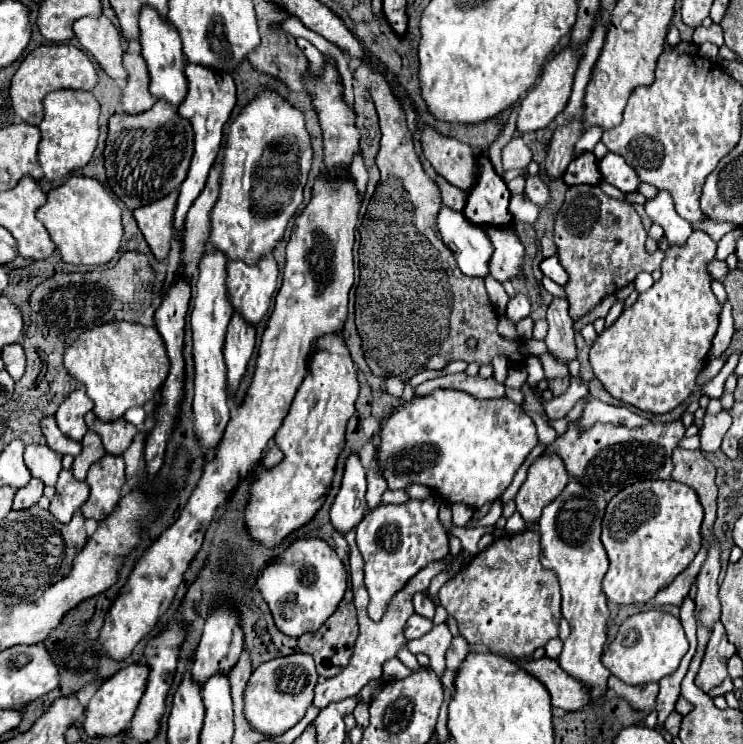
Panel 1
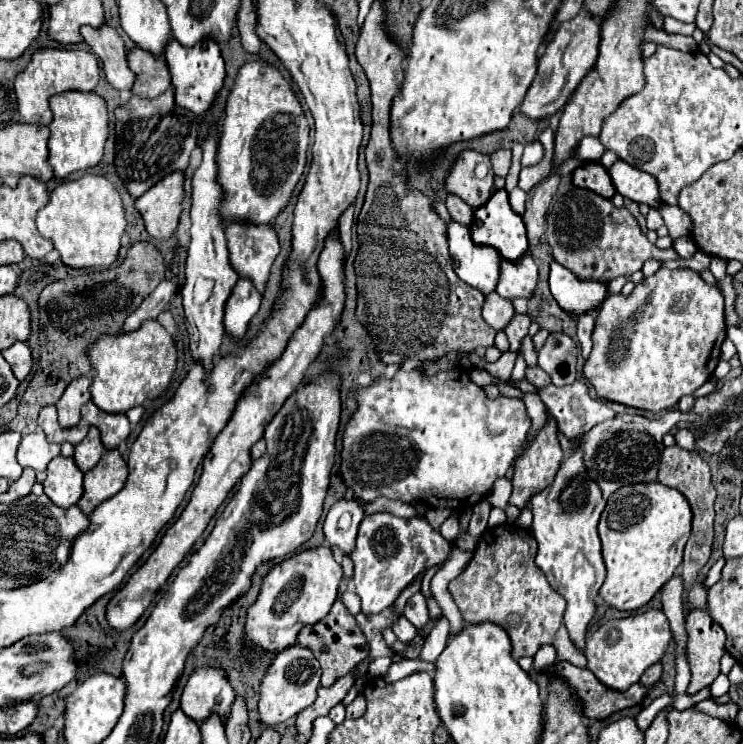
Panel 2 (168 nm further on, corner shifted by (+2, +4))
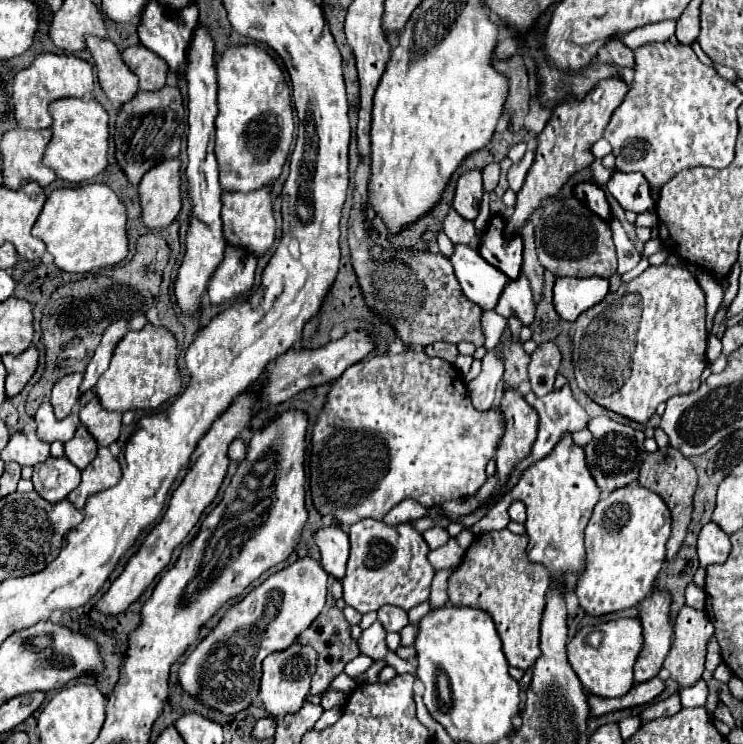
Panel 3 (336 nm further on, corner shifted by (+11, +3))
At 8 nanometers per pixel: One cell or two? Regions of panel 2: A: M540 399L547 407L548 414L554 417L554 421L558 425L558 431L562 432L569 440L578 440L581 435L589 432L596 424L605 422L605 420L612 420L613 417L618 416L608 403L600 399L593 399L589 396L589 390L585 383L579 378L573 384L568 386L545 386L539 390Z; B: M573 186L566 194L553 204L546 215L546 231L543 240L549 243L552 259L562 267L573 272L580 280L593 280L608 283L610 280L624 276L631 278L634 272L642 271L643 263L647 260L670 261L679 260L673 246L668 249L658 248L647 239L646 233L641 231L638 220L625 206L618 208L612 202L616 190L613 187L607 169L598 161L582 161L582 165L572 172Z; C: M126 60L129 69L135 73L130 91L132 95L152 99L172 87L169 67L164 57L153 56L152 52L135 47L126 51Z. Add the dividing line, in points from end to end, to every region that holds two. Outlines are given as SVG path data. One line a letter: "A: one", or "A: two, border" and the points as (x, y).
A: one
B: two, border (573, 186), (584, 187), (611, 199)
C: one

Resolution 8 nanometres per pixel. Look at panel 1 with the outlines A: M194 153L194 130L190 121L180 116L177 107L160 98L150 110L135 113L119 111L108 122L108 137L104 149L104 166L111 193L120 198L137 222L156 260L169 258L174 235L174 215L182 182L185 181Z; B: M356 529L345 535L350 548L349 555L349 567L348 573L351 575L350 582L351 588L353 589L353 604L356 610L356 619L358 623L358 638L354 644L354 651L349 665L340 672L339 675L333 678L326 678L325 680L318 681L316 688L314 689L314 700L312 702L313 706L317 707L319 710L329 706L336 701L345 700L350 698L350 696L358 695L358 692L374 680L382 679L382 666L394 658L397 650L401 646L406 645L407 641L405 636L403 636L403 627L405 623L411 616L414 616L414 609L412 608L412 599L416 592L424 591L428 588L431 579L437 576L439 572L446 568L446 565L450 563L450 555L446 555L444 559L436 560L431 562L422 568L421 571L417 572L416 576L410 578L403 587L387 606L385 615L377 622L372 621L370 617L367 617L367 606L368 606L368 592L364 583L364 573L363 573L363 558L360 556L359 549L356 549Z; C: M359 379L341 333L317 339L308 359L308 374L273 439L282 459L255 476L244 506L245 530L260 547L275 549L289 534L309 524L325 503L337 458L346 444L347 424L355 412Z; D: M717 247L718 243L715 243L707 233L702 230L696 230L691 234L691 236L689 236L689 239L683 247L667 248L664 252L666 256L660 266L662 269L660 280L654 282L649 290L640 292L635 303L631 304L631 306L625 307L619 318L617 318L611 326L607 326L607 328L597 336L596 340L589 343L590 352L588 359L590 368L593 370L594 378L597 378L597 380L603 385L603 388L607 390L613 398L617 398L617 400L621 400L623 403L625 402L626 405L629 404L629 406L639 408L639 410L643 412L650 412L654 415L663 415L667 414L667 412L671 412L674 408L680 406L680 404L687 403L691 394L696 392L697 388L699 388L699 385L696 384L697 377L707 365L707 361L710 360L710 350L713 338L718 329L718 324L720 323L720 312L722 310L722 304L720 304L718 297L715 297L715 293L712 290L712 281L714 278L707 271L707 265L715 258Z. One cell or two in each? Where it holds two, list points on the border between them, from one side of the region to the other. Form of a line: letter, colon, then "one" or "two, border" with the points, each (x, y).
A: two, border (178, 188), (172, 189), (159, 199), (135, 207), (132, 210)
B: one
C: one
D: one

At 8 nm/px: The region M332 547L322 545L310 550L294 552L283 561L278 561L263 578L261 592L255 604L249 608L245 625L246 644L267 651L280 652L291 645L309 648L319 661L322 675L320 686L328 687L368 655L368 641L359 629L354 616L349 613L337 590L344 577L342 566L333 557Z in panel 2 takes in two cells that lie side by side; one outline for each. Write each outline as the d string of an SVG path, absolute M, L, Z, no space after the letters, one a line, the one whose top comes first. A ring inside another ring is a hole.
M322 545L302 552L297 550L266 572L259 597L247 613L247 645L278 653L297 643L301 629L316 624L329 614L344 577L342 566L333 557L331 549Z
M337 597L329 614L316 624L301 629L295 643L309 648L319 661L322 670L320 686L323 687L334 684L336 680L341 679L341 676L345 676L345 673L353 671L355 666L368 655L368 641L359 629L354 616L345 607L341 598Z

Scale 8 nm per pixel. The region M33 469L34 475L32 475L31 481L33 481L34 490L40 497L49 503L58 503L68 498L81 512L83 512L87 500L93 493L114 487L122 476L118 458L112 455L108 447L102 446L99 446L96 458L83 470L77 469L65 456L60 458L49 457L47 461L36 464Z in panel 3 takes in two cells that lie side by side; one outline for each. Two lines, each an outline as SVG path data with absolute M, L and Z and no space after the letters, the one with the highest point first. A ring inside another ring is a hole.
M99 446L96 458L81 470L81 482L67 498L83 512L87 500L93 493L99 493L114 487L122 476L117 457L112 455L108 447Z
M49 457L33 467L34 490L49 503L58 503L76 489L81 482L81 470L68 458Z

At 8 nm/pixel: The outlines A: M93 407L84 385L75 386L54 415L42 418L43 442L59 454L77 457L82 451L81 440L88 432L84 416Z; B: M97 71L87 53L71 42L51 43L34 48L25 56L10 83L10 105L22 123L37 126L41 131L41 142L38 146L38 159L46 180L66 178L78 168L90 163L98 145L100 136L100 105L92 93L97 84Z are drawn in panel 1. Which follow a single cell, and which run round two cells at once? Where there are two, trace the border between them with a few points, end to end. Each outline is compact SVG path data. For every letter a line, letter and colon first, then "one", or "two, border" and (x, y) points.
A: two, border (54, 415), (56, 425), (67, 436), (80, 441)
B: two, border (91, 91), (71, 88), (51, 91), (43, 99), (43, 116), (38, 127)

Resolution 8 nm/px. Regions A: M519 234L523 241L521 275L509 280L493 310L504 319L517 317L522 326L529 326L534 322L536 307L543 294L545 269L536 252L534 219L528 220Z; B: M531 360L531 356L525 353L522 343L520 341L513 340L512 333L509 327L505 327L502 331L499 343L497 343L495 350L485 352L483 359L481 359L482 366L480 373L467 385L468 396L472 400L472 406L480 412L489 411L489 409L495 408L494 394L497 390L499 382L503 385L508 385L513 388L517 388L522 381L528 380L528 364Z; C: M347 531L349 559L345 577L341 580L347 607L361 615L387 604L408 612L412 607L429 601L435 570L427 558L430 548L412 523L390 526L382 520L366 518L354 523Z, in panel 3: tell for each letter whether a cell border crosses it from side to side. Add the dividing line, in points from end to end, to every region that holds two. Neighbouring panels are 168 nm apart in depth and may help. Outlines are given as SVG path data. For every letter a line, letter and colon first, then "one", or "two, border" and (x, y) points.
A: two, border (521, 274), (527, 279), (536, 304)
B: two, border (495, 350), (494, 353), (503, 363), (502, 381)
C: one

